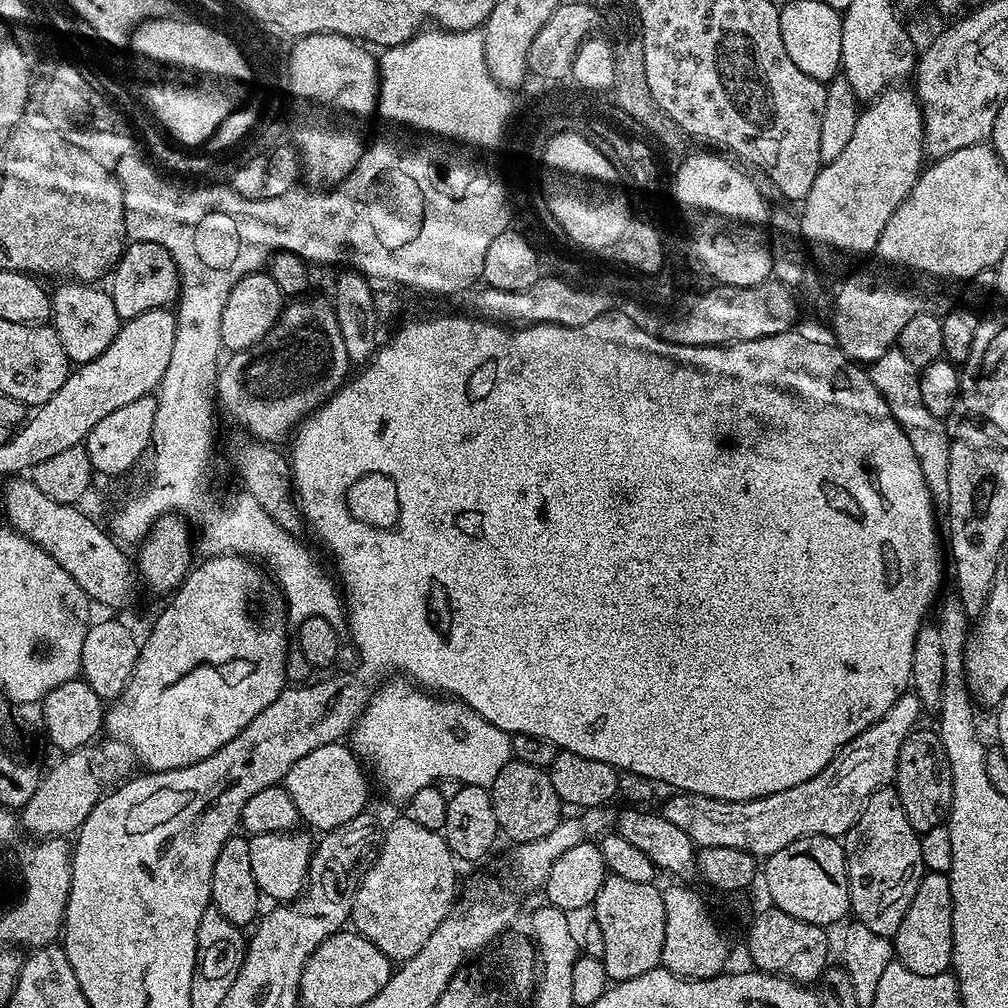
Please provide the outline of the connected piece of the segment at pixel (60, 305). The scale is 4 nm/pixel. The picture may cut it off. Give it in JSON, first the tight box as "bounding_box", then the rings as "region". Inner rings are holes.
{"bounding_box":[50,278,122,366],"region":[[[68,278],[50,292],[56,333],[62,342],[62,350],[66,350],[69,361],[76,366],[90,363],[100,353],[101,348],[114,342],[114,338],[120,332],[122,321],[111,295],[105,289],[103,292],[96,287],[100,286]]]}

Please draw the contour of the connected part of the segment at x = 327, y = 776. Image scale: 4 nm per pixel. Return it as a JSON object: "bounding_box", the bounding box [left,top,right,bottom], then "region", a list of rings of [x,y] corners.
{"bounding_box":[282,742,369,834],"region":[[[337,742],[318,746],[318,750],[310,750],[310,754],[306,754],[306,758],[298,758],[298,762],[294,762],[294,766],[290,766],[290,770],[284,775],[282,786],[290,794],[290,798],[294,798],[294,806],[298,806],[301,821],[305,825],[309,824],[309,826],[307,825],[309,829],[317,828],[317,833],[323,834],[342,826],[342,822],[350,822],[350,818],[361,815],[367,809],[364,807],[368,804],[369,773],[366,768],[366,773],[364,773],[363,767],[365,768],[365,765],[360,757],[347,743]]]}

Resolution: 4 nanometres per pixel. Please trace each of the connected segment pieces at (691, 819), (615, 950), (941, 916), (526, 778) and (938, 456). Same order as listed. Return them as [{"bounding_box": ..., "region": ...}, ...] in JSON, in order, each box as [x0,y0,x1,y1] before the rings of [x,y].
[{"bounding_box":[658,690,922,858],"region":[[[909,690],[886,710],[886,714],[876,724],[872,724],[858,738],[854,738],[842,749],[827,766],[814,778],[802,782],[798,786],[790,786],[790,790],[778,790],[778,794],[770,794],[753,800],[742,802],[730,802],[718,798],[706,798],[706,794],[694,794],[693,792],[677,791],[672,797],[658,808],[660,815],[666,818],[666,822],[674,822],[678,830],[690,838],[697,849],[710,846],[734,846],[734,850],[746,850],[757,858],[773,856],[782,846],[790,846],[790,842],[798,842],[798,838],[807,836],[834,836],[843,837],[850,831],[860,818],[860,811],[866,806],[866,802],[879,788],[891,785],[896,779],[896,767],[898,766],[898,750],[902,750],[902,742],[921,723],[922,709],[920,699],[916,693]]]},{"bounding_box":[594,875,666,982],"region":[[[607,875],[602,882],[602,890],[598,890],[594,905],[594,923],[602,926],[602,939],[606,941],[604,965],[609,981],[619,982],[638,978],[638,974],[646,974],[646,970],[661,967],[664,959],[664,943],[666,942],[666,906],[664,893],[655,883],[630,882],[627,878]]]},{"bounding_box":[894,871,954,976],"region":[[[925,871],[918,882],[918,890],[914,890],[914,898],[902,918],[894,937],[894,956],[906,970],[914,970],[914,974],[933,976],[942,974],[952,968],[952,931],[954,918],[952,917],[952,895],[950,882],[943,872]]]},{"bounding_box":[491,758,562,845],"region":[[[515,758],[508,760],[498,778],[494,778],[491,789],[494,802],[494,818],[498,822],[500,832],[512,839],[513,845],[529,844],[538,838],[546,838],[554,826],[562,819],[562,801],[558,798],[558,790],[554,790],[554,782],[550,782],[547,771],[538,766],[530,766],[530,762],[522,762]]]},{"bounding_box":[867,346,952,502],"region":[[[894,346],[882,358],[878,358],[867,369],[868,377],[874,386],[886,398],[886,406],[890,406],[890,414],[902,426],[906,438],[910,438],[910,446],[914,454],[918,454],[918,464],[922,466],[922,478],[926,478],[928,489],[932,491],[937,501],[944,502],[948,498],[948,483],[950,482],[950,446],[952,438],[950,428],[945,421],[931,412],[922,402],[922,386],[917,368],[906,359],[899,347]]]}]

